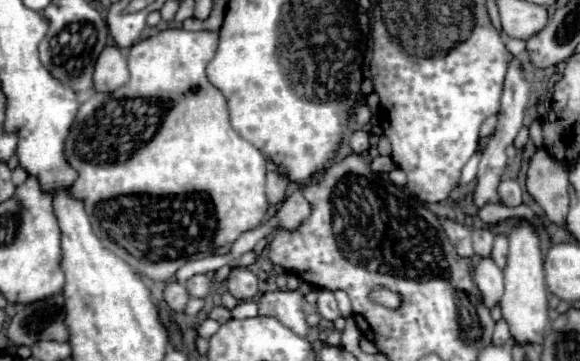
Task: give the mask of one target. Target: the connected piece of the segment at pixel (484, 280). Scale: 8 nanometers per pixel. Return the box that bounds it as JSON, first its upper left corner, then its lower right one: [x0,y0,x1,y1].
[474,257,504,307]

